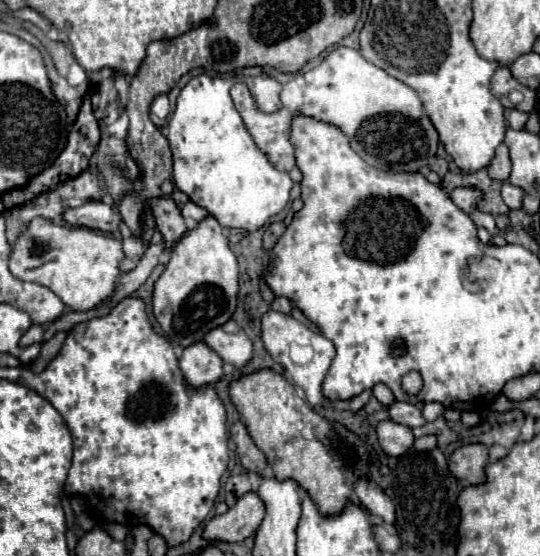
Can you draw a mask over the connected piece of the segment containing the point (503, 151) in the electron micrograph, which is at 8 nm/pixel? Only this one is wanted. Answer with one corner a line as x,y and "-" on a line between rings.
501,143
497,147
497,153
495,153
495,159
491,161
489,165
489,175
493,179
507,179
511,173
511,159
509,159
509,149

